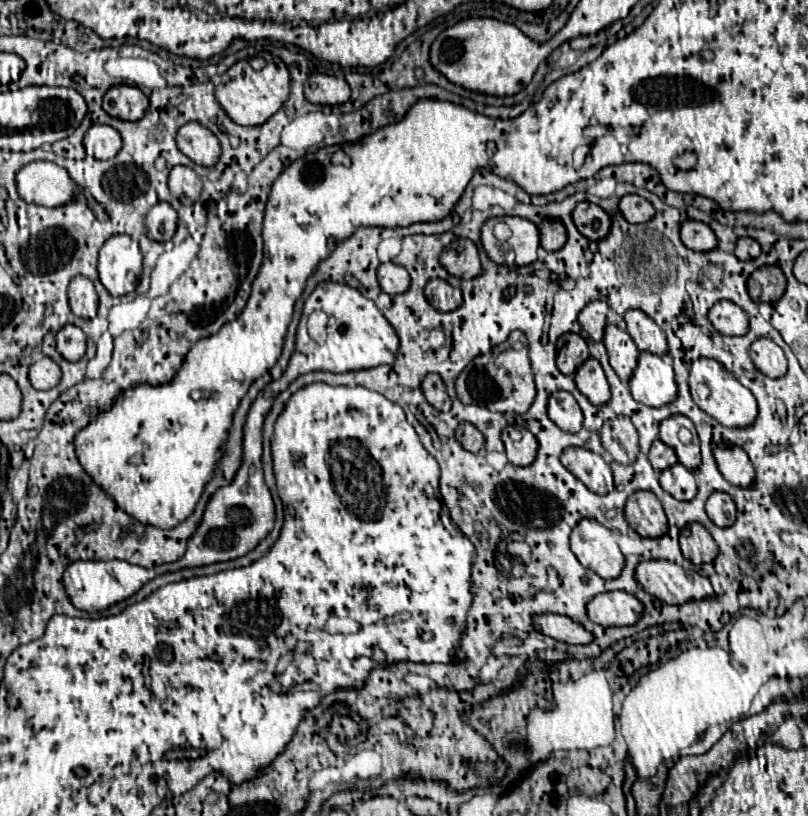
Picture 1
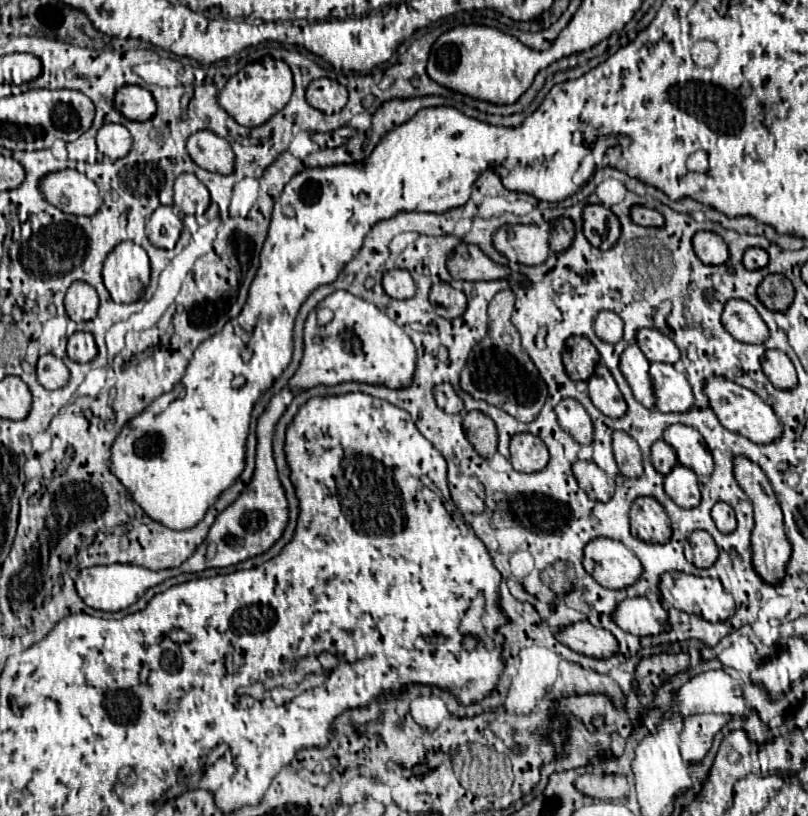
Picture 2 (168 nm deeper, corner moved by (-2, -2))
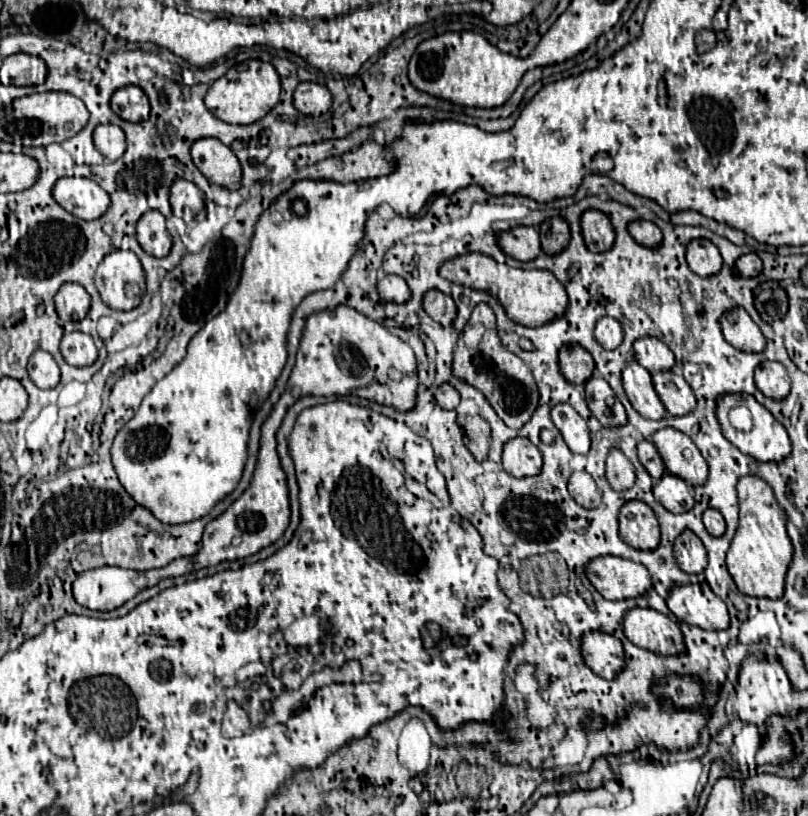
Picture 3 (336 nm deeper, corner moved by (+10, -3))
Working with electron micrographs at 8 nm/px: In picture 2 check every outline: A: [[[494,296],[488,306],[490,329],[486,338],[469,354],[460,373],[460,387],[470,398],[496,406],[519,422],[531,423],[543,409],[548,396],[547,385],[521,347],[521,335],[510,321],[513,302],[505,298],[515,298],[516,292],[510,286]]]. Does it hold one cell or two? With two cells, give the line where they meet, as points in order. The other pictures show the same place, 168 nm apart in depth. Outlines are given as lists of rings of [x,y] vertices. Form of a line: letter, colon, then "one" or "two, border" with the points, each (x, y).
A: one

